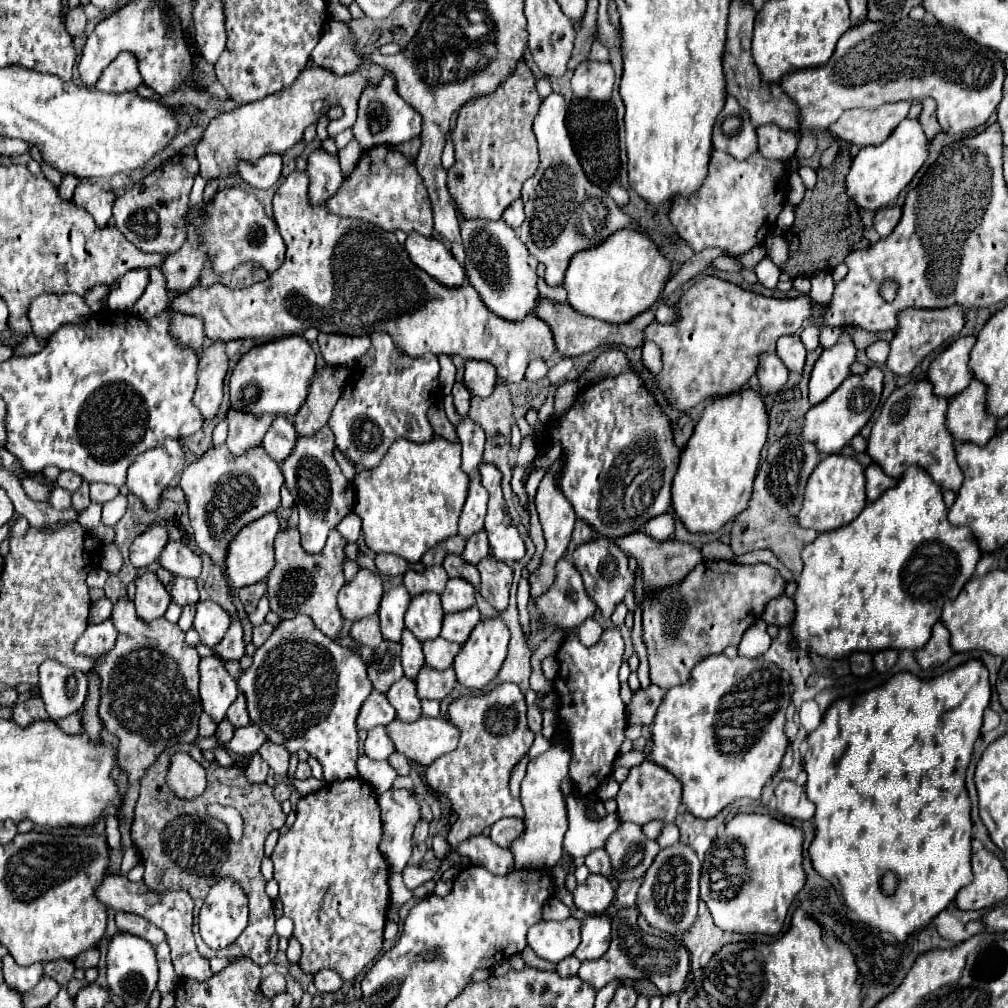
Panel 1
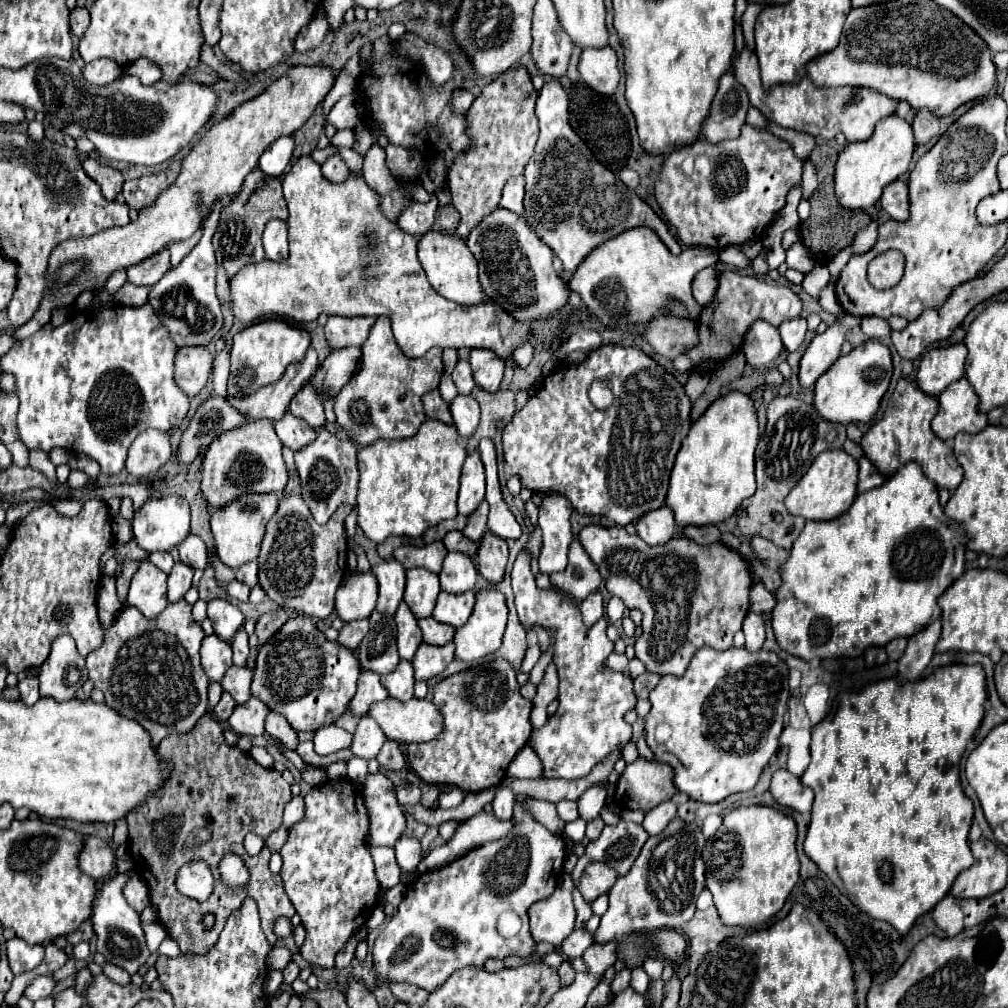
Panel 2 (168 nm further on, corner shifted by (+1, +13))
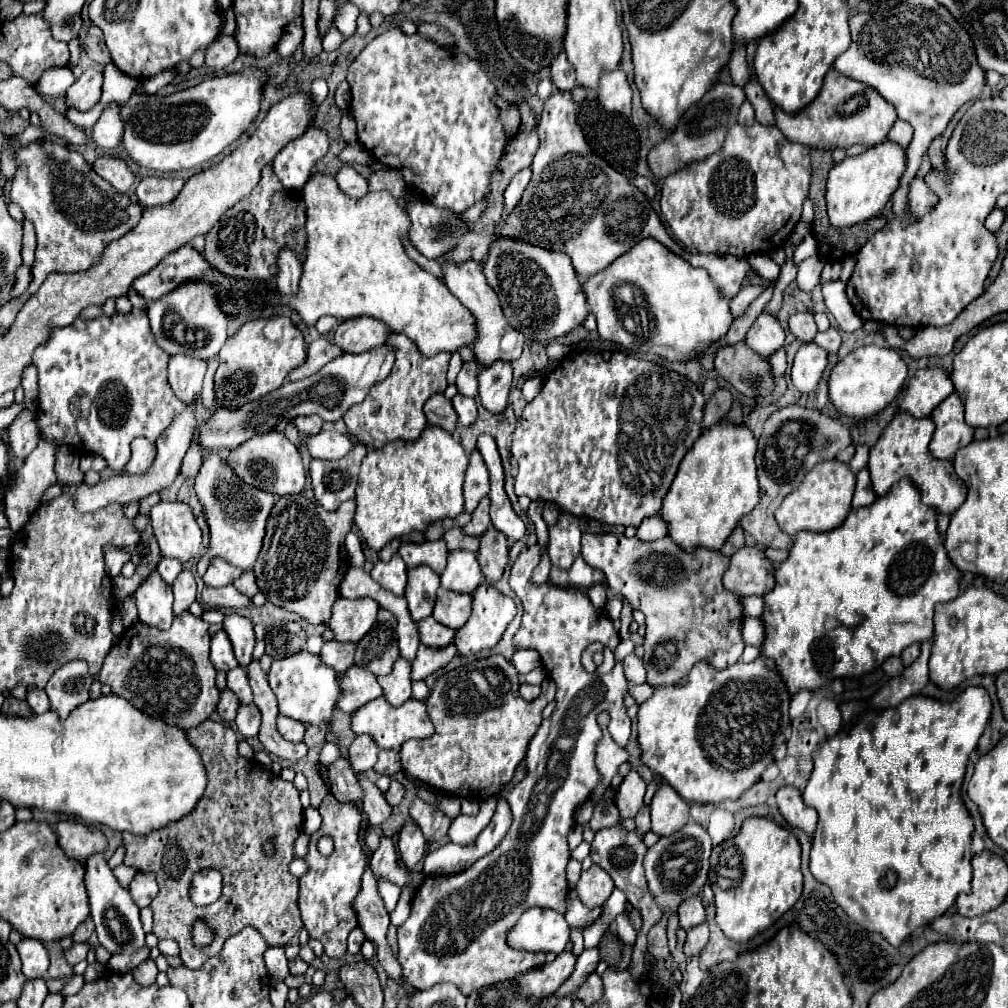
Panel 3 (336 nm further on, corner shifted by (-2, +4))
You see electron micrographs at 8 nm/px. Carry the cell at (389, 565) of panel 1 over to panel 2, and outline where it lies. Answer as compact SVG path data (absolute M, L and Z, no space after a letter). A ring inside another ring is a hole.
M391 535L391 537L387 537L383 543L379 543L377 551L379 551L379 555L381 555L383 559L387 559L387 557L391 557L391 555L393 555L393 549L395 549L395 547L399 547L399 545L403 545L403 543L405 543L405 539L403 539L403 537Z

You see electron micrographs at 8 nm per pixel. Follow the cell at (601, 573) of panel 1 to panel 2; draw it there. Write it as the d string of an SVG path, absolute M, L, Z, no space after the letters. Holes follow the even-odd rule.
M587 525L579 533L579 541L599 567L607 591L623 599L627 607L637 607L643 613L643 635L635 643L635 657L643 661L647 671L681 677L689 667L691 655L695 655L703 645L713 649L733 647L733 635L741 629L749 611L749 589L753 585L753 579L737 551L731 551L723 543L697 545L677 533L667 543L651 547L639 535L629 535L623 527L607 529L601 525Z

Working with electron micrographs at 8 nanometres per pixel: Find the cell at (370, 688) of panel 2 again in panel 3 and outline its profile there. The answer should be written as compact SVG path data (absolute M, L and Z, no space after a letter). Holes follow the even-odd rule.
M352 666L342 676L342 696L340 696L338 708L350 714L350 712L356 712L356 708L380 696L382 696L382 688L376 682L376 676L364 668Z

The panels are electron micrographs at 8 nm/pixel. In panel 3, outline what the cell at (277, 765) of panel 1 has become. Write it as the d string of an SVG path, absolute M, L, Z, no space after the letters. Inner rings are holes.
M278 716L278 732L280 736L284 736L284 740L288 742L302 742L306 726L298 720L286 718L286 716Z

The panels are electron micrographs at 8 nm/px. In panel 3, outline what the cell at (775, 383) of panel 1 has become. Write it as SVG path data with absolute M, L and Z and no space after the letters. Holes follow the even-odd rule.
M762 312L748 330L744 344L760 358L770 360L770 356L784 346L784 330L774 316Z

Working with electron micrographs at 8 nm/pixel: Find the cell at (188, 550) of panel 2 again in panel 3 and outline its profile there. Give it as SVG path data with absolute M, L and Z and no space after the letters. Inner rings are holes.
M216 558L216 560L210 560L208 570L206 570L206 574L204 574L204 582L206 582L206 586L220 588L220 586L232 584L236 578L240 578L240 574L242 574L240 568L230 566L228 562Z

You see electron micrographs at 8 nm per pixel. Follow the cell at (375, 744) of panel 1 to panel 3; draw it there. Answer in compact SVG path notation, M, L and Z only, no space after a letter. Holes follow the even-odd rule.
M358 736L350 748L348 748L348 758L354 768L354 772L368 772L374 768L378 760L378 744L372 740L372 736Z

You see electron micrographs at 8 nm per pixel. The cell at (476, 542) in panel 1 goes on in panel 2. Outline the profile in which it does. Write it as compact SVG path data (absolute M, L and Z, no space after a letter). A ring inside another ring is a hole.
M483 501L471 515L469 515L469 521L467 521L467 527L463 529L463 535L473 539L475 543L479 543L479 539L485 535L487 531L487 511L489 511L489 505L487 501Z

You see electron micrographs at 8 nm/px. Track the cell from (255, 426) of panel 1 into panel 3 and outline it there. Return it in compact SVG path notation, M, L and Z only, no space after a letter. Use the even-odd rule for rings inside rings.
M320 338L320 340L314 340L310 346L308 346L308 354L306 354L306 362L298 368L294 368L288 376L286 376L286 382L296 382L296 380L302 380L302 378L308 378L312 374L316 374L322 366L326 366L330 360L334 360L336 356L340 356L342 350L326 340L326 338Z

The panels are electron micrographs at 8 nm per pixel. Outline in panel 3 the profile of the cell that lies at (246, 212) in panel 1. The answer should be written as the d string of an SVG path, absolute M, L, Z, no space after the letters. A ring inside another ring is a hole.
M282 248L278 254L278 274L276 274L276 288L282 294L294 294L298 290L298 280L302 274L302 264L290 248Z

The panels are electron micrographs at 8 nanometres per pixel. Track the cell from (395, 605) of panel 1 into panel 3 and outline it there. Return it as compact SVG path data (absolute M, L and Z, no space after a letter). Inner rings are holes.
M394 554L390 562L378 560L370 574L376 582L382 584L384 590L392 592L394 596L404 596L404 588L406 588L406 580L408 580L408 568L406 568L404 560L400 558L400 554Z

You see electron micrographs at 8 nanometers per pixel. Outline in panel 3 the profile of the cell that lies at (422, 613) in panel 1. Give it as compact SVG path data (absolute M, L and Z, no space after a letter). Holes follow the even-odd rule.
M416 566L408 570L408 586L404 596L408 600L410 616L414 622L426 620L432 614L438 588L440 576L432 572L428 566Z

